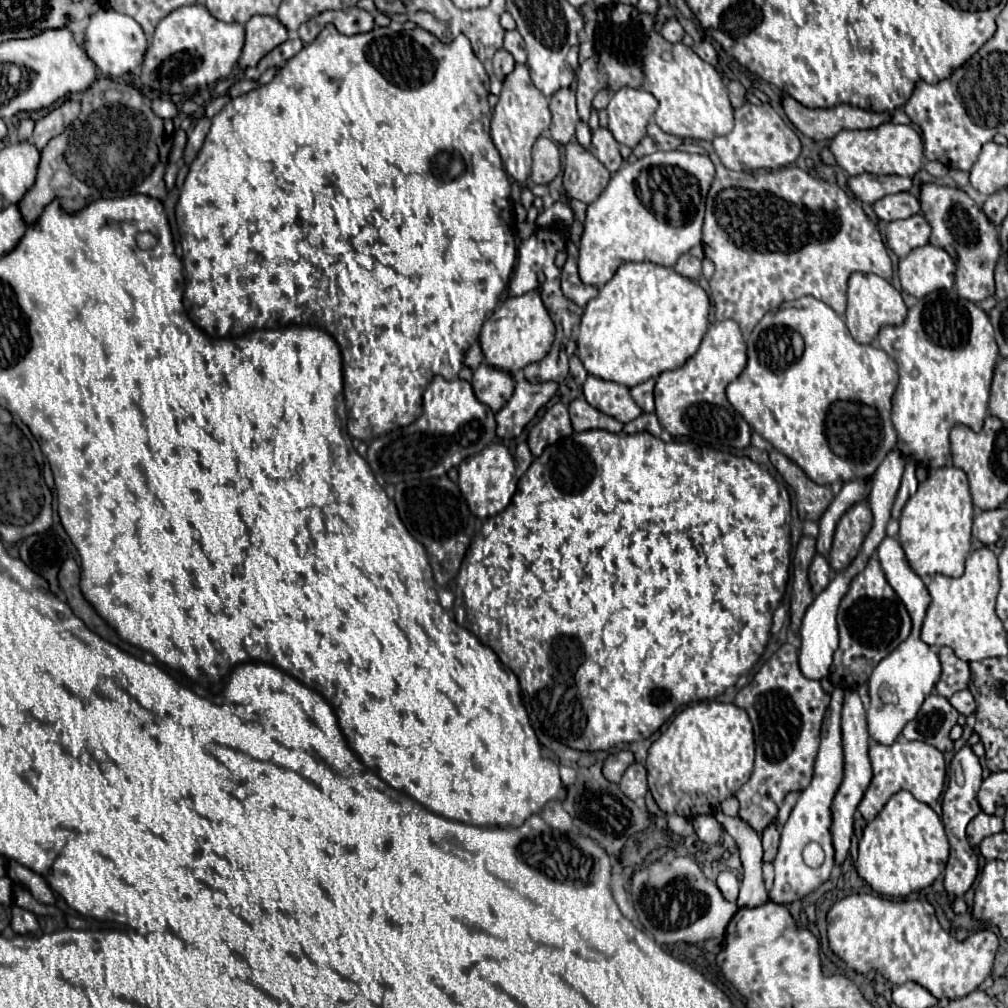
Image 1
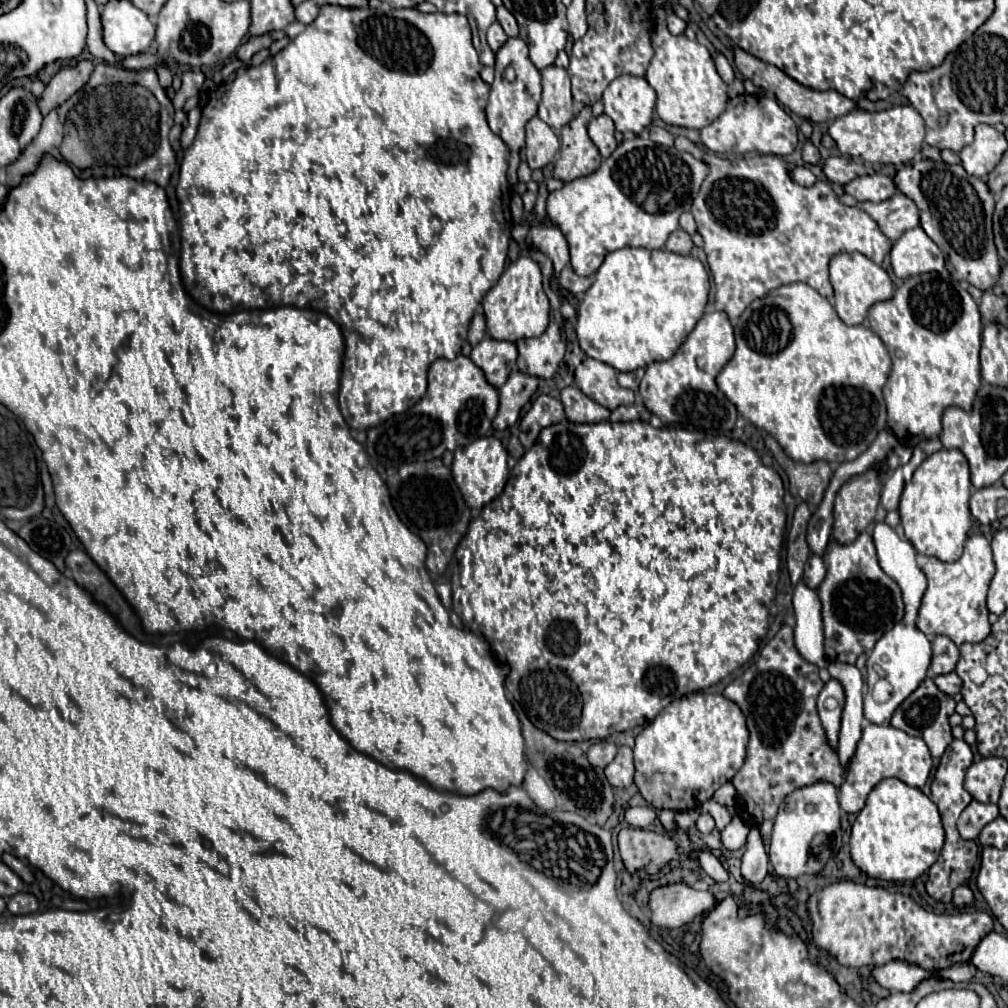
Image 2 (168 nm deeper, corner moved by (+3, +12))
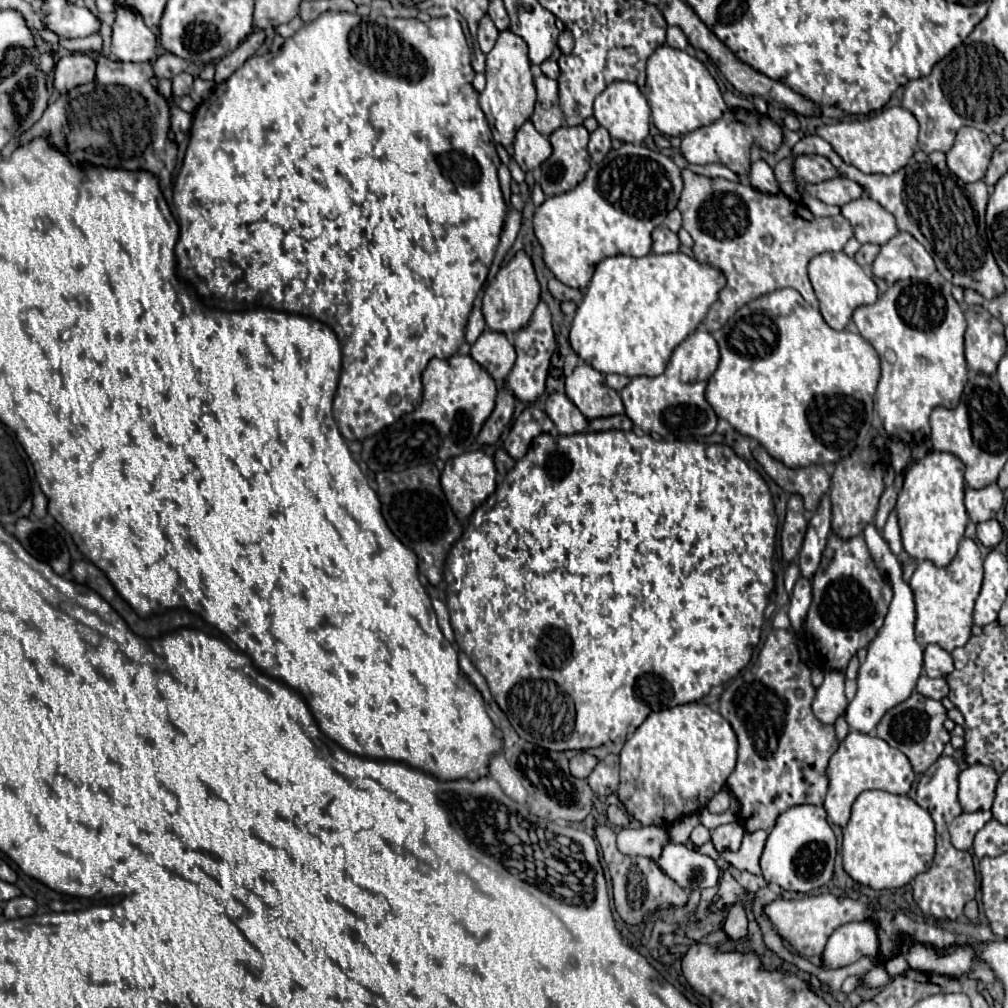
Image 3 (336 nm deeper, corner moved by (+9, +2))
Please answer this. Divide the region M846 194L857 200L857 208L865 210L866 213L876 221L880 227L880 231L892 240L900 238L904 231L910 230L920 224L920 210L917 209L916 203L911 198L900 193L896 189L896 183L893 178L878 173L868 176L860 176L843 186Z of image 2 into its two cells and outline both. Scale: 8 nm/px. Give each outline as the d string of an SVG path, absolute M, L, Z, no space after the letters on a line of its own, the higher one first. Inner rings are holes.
M878 173L860 176L843 186L846 194L855 198L857 202L884 202L897 194L896 183L893 178Z
M899 191L884 202L859 202L857 208L870 214L880 231L892 240L892 243L900 238L904 231L920 224L920 210L916 203Z

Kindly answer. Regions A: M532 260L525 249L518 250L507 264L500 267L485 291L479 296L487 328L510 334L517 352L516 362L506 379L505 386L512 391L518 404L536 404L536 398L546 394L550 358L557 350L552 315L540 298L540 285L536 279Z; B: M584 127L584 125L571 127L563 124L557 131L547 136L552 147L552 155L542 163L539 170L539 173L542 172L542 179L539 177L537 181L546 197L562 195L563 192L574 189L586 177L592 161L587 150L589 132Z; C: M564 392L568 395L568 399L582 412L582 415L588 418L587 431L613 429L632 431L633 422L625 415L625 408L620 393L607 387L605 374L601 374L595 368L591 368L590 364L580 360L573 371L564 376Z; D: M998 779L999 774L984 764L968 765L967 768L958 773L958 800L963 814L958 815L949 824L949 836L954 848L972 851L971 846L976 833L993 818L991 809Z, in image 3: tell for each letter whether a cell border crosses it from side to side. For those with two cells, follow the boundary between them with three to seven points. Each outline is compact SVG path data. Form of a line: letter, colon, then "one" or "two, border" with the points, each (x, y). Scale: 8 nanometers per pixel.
A: two, border (540, 300), (525, 325), (510, 334)
B: one
C: two, border (624, 414), (617, 413), (615, 415), (597, 417), (589, 421)
D: two, border (990, 811), (976, 811), (963, 812)

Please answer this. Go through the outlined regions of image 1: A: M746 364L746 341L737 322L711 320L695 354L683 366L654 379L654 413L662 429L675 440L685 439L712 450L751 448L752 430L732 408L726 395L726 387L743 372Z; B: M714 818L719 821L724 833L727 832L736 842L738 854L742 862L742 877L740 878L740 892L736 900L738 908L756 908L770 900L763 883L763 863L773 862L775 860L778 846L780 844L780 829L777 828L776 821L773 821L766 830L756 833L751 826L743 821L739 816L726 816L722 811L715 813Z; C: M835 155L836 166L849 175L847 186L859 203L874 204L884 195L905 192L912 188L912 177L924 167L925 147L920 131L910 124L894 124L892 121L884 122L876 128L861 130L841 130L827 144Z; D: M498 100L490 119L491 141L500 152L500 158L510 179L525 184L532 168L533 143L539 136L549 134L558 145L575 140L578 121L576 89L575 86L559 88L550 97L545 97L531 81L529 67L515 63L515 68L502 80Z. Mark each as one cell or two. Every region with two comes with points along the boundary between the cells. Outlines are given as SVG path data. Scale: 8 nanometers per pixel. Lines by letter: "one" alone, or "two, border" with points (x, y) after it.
A: one
B: two, border (760, 833), (761, 859), (764, 862)
C: two, border (849, 177), (864, 171), (877, 175), (892, 173), (911, 177)
D: two, border (548, 97), (548, 110), (551, 116), (547, 130), (548, 133)

